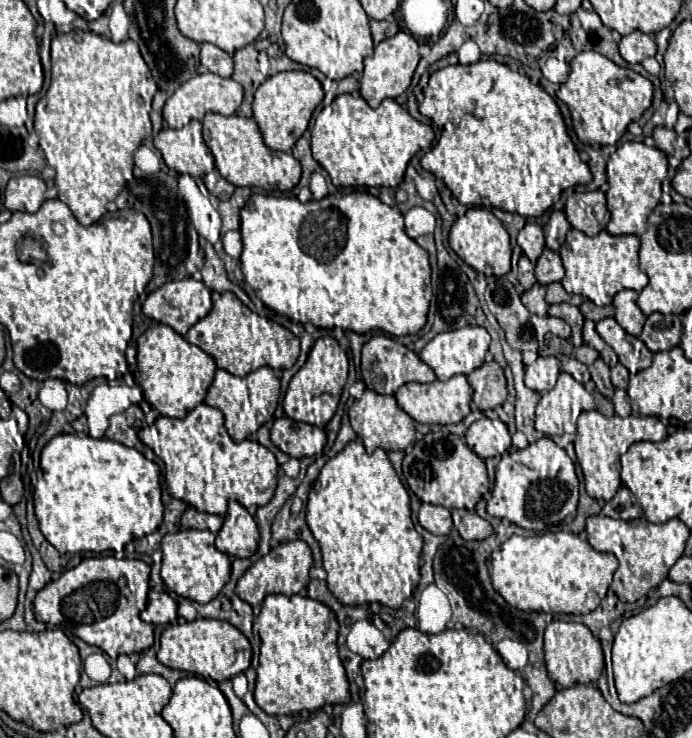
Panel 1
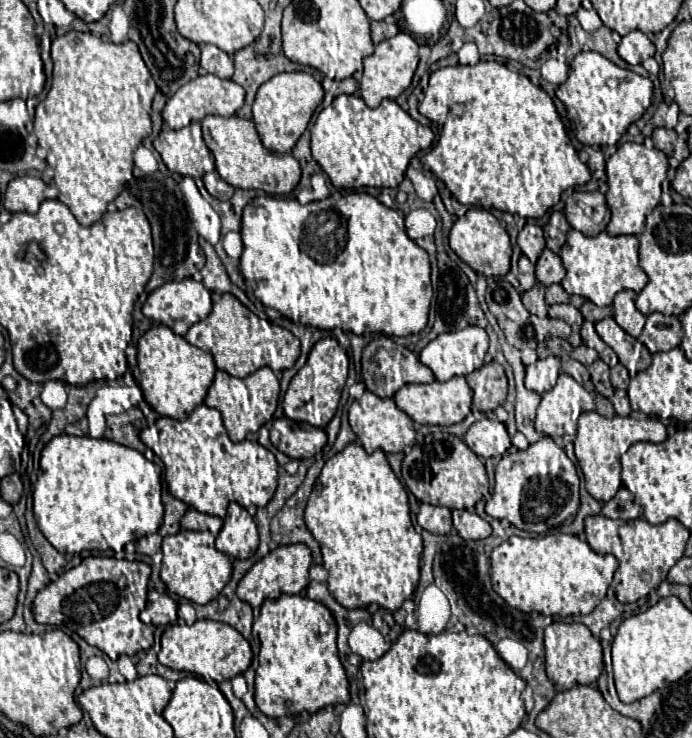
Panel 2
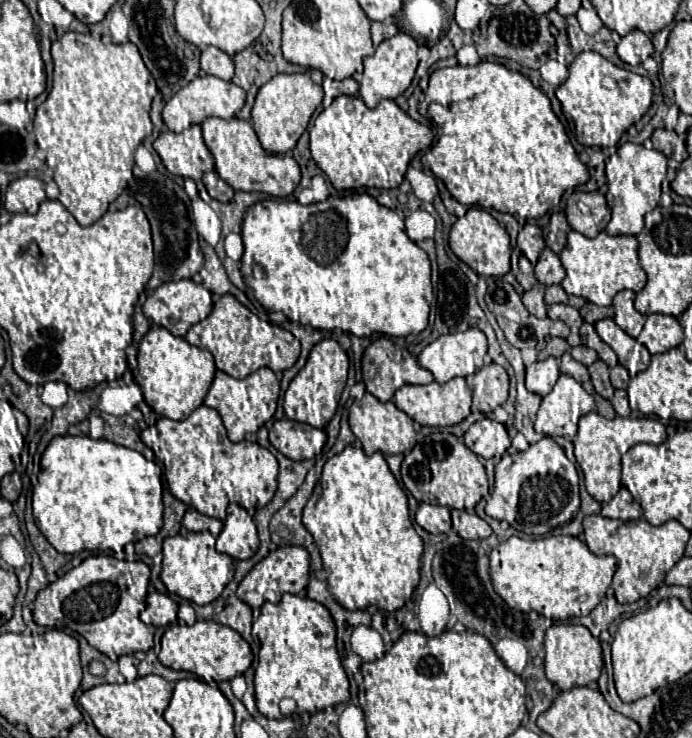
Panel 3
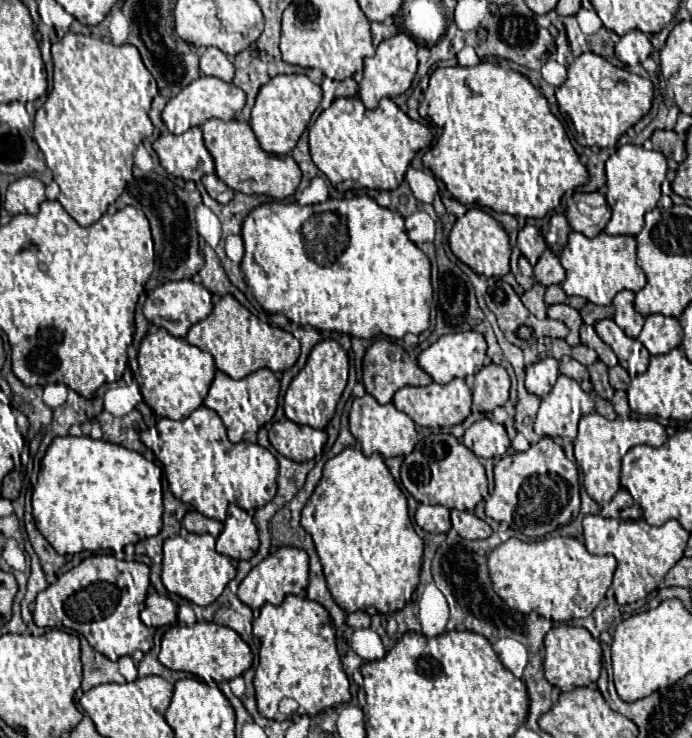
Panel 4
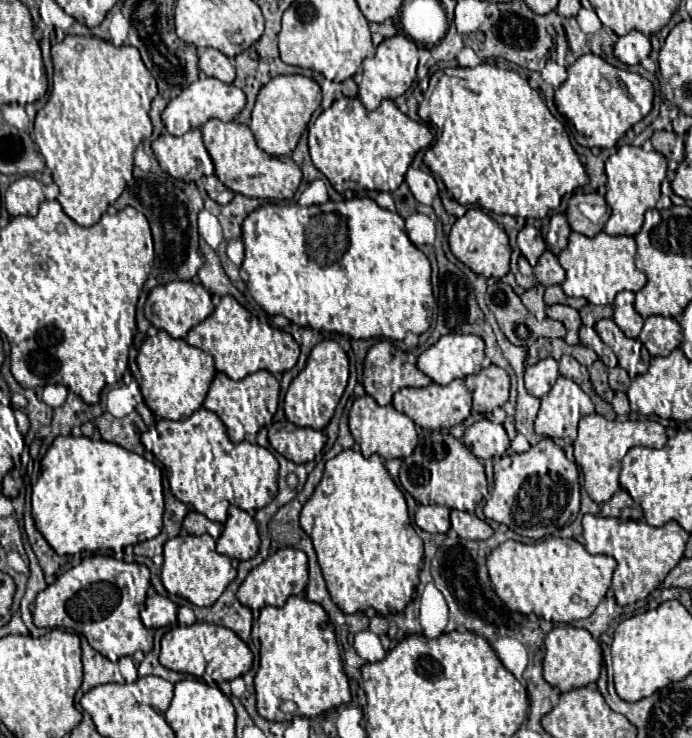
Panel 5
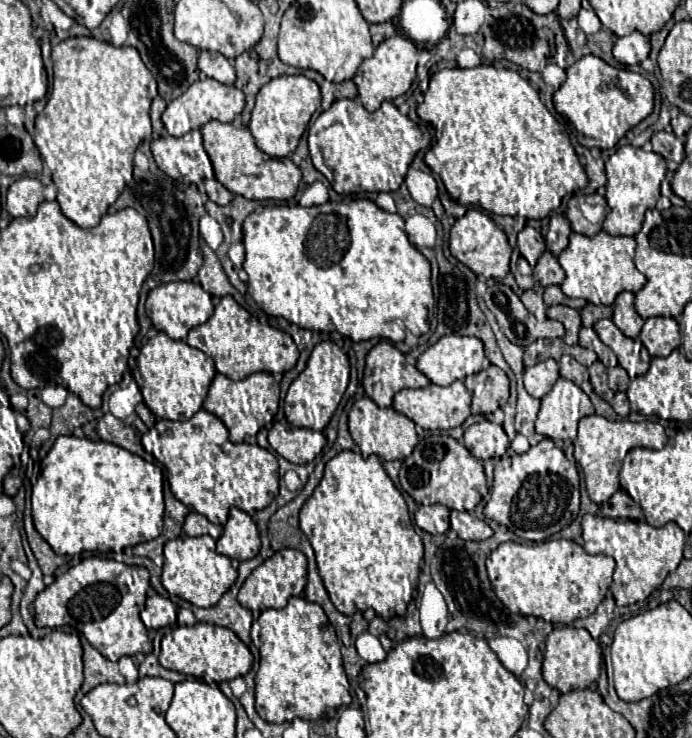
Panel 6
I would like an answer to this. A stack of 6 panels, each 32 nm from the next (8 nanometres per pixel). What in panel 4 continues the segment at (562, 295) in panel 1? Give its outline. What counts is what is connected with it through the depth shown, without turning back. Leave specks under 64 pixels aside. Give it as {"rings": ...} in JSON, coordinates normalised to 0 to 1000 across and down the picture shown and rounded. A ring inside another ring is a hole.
{"rings":[[[792,388],[789,390],[789,401],[786,401],[786,407],[789,407],[789,412],[795,415],[795,412],[827,412],[827,415],[841,415],[841,409],[847,409],[847,407],[835,407],[835,404],[824,404],[815,393],[812,393],[812,388]]]}

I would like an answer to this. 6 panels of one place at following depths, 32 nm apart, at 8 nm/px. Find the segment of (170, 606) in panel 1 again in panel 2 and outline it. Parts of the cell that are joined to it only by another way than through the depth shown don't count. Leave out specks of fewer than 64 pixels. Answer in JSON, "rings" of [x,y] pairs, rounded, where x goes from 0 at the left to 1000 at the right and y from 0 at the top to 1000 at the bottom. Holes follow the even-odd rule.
{"rings":[[[217,801],[212,817],[211,824],[202,831],[202,839],[210,846],[240,848],[251,846],[257,839],[257,820],[241,804]]]}

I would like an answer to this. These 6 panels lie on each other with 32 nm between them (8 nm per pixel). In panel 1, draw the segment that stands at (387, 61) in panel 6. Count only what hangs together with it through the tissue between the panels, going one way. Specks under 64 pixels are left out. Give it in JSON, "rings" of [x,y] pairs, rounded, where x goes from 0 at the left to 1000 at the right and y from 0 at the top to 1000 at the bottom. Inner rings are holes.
{"rings":[[[578,41],[572,49],[552,54],[543,65],[540,73],[526,81],[526,100],[520,108],[520,127],[523,133],[538,144],[546,146],[555,133],[575,133],[595,108],[595,100],[604,89],[607,73],[604,73],[604,57],[592,43]]]}

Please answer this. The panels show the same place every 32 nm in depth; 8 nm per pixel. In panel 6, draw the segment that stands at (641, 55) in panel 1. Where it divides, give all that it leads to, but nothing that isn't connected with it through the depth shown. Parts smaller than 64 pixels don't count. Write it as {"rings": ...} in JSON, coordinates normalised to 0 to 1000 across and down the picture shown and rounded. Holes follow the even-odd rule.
{"rings":[[[913,43],[908,49],[899,49],[887,60],[887,79],[905,89],[925,87],[936,73],[939,73],[939,57],[925,43]]]}

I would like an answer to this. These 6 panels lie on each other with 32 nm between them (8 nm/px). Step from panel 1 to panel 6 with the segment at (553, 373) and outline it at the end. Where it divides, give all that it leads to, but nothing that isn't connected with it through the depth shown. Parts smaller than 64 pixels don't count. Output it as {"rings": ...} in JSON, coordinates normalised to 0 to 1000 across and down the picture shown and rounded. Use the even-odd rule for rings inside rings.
{"rings":[[[789,488],[789,491],[777,491],[769,499],[760,499],[757,504],[757,523],[763,528],[763,534],[769,534],[772,539],[786,539],[798,523],[806,515],[806,493],[803,488]]]}

